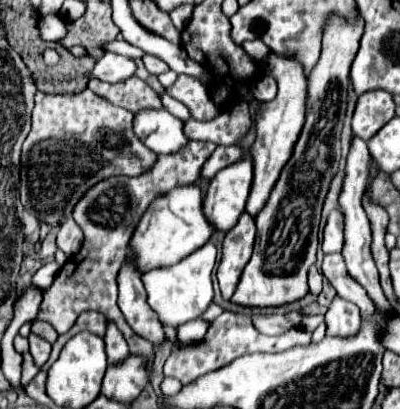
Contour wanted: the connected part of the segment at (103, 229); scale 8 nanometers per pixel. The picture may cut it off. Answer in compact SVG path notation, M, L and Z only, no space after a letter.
M187 142L181 150L173 154L159 154L155 164L139 174L139 176L109 176L95 186L91 186L83 198L77 202L73 210L73 218L79 224L79 228L85 234L81 250L73 256L71 262L67 262L61 272L57 274L55 282L45 288L43 302L39 308L39 314L35 320L49 322L57 334L65 334L77 320L77 316L85 310L95 310L105 314L107 320L115 322L117 328L123 332L129 350L137 352L147 358L147 366L153 366L155 358L155 346L149 340L143 340L137 336L129 324L125 322L119 306L117 306L117 272L127 256L127 246L131 240L131 234L141 220L143 212L149 208L151 200L177 188L187 186L199 180L199 172L205 164L205 160L211 156L215 146L211 142Z

